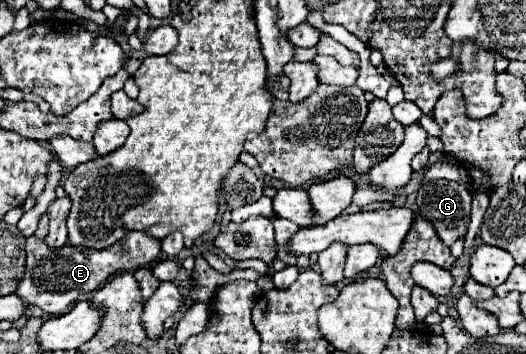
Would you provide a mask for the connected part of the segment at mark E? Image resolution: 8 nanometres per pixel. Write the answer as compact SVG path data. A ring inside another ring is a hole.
M126 232L124 240L104 248L104 250L88 250L84 246L72 246L70 242L58 248L58 254L52 254L56 248L50 248L46 240L38 240L30 236L26 240L26 270L24 278L18 284L16 296L20 296L26 304L42 308L46 314L64 314L76 302L88 298L94 290L100 288L110 276L116 272L130 272L162 256L160 248L162 240L148 236L146 232Z

